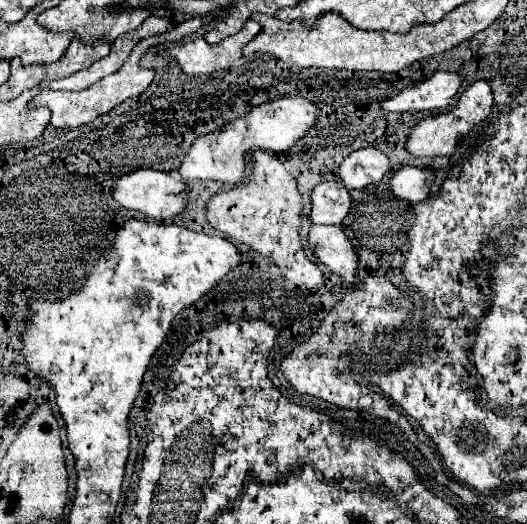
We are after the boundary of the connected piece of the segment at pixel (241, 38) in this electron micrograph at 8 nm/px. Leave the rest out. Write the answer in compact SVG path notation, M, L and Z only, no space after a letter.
M249 20L243 30L231 38L225 38L217 44L205 42L205 38L195 38L185 46L173 50L175 60L181 70L187 74L211 74L215 70L227 70L233 66L243 66L257 60L261 54L243 56L243 48L249 40L253 40L261 30L261 24Z

